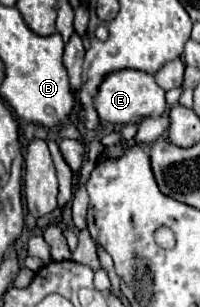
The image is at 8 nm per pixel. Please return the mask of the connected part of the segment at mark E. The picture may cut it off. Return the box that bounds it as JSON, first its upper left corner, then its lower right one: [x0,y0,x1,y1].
[93,69,167,125]

